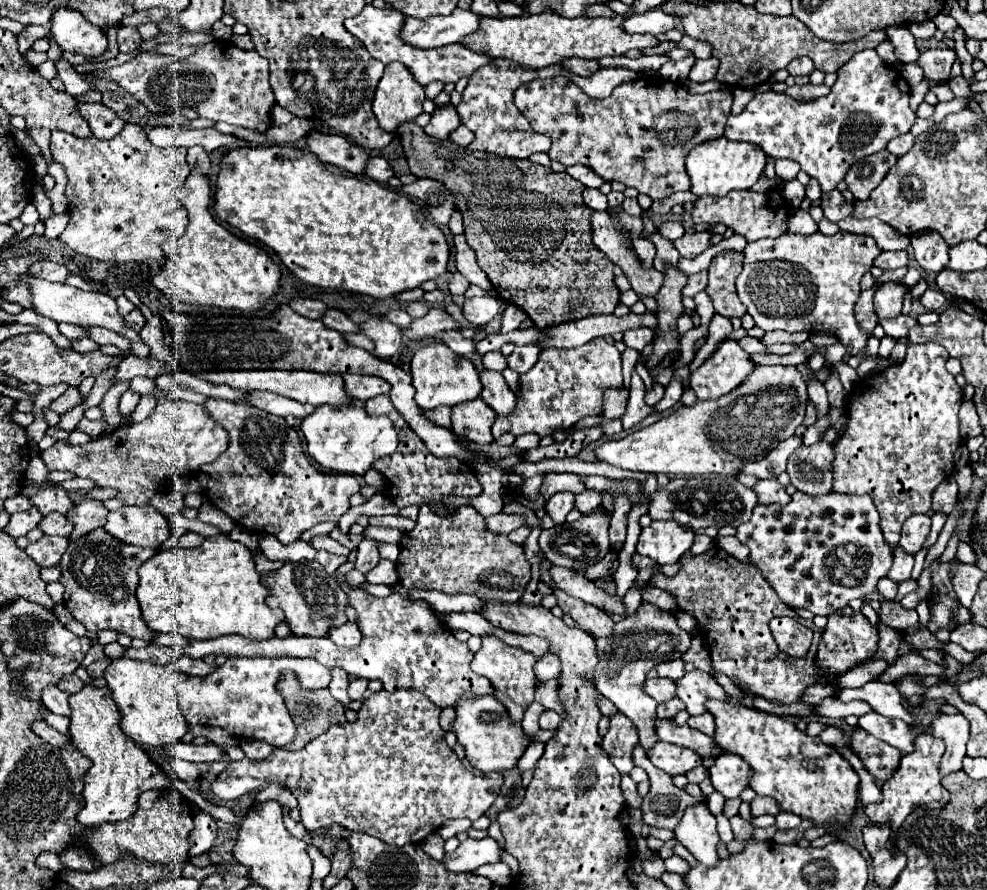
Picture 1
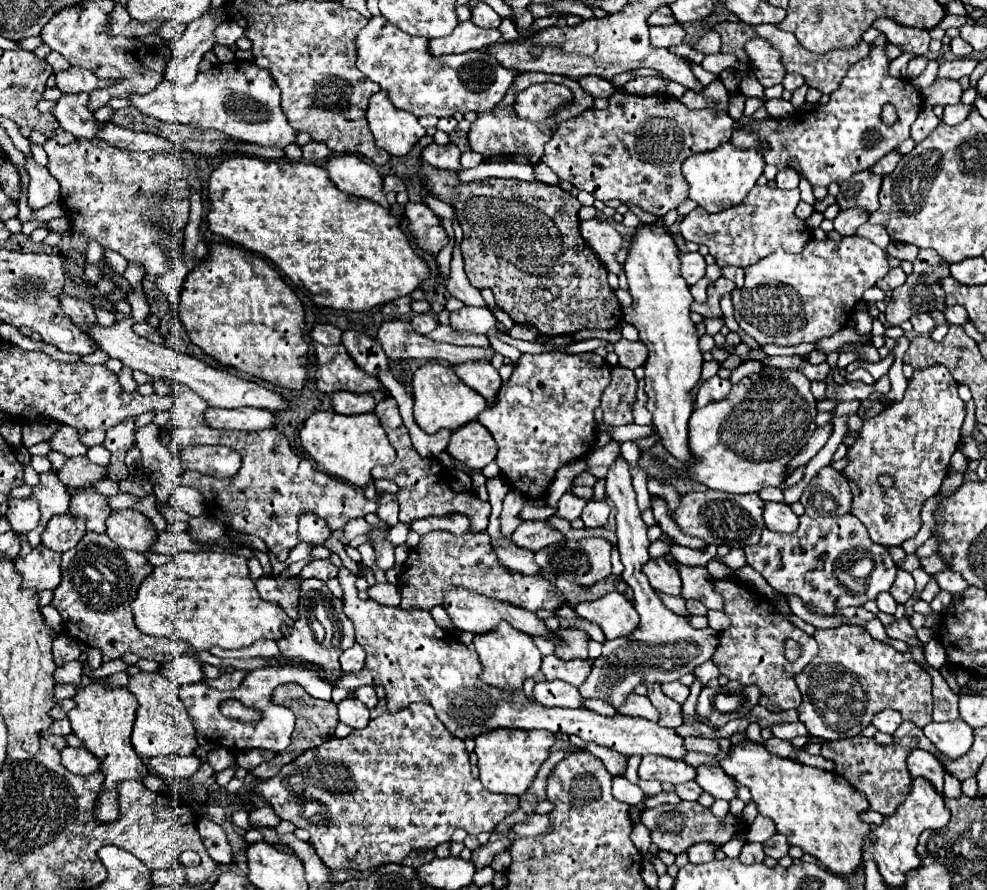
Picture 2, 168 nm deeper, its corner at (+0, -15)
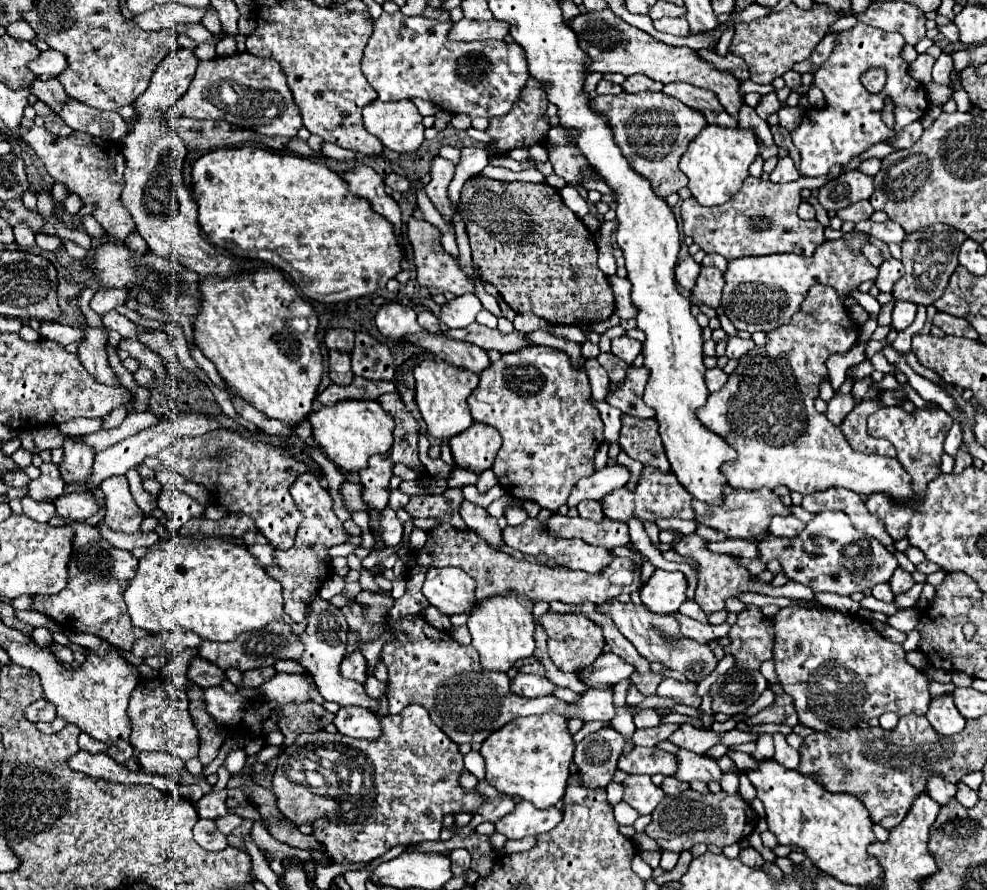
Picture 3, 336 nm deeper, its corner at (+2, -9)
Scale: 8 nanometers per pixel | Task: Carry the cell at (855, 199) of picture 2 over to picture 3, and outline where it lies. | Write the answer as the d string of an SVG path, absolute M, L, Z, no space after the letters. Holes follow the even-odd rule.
M850 170L846 174L840 174L836 180L828 182L820 188L818 202L828 212L836 212L836 210L844 208L844 200L846 200L846 204L854 204L858 200L870 198L874 194L872 180L874 180L872 176L866 176L860 170Z

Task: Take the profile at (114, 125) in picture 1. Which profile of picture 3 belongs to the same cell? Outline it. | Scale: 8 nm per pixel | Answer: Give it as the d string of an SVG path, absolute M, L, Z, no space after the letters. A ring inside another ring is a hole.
M38 78L38 80L34 80L32 82L32 94L36 94L38 100L48 104L56 114L60 114L62 106L70 100L64 86L56 78L50 78L50 80L40 80Z

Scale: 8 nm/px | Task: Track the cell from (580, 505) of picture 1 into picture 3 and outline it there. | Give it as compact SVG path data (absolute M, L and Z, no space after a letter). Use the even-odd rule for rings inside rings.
M586 500L578 506L578 512L582 518L586 520L592 520L592 522L600 522L604 520L604 514L602 514L602 504L596 502L596 500Z

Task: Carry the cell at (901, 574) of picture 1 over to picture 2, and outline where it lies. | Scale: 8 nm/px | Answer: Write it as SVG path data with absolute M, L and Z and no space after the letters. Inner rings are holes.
M898 570L898 576L890 588L890 594L898 604L906 604L914 596L914 578L910 572Z

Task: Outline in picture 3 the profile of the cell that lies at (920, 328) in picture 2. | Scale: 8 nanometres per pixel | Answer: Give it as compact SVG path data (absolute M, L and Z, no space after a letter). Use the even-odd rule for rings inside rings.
M896 302L892 310L892 328L904 330L908 328L916 318L916 304L910 302Z

